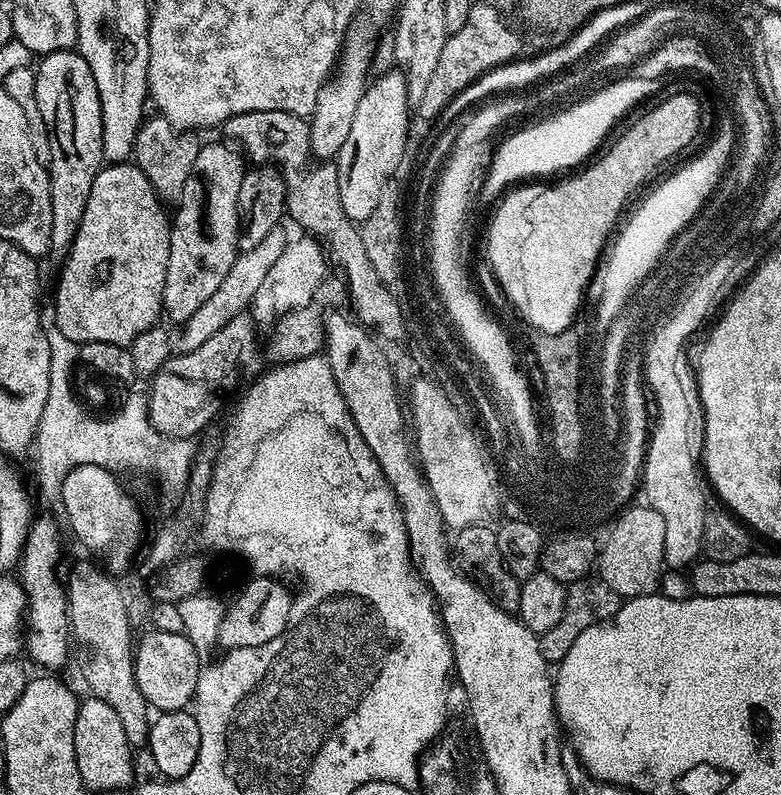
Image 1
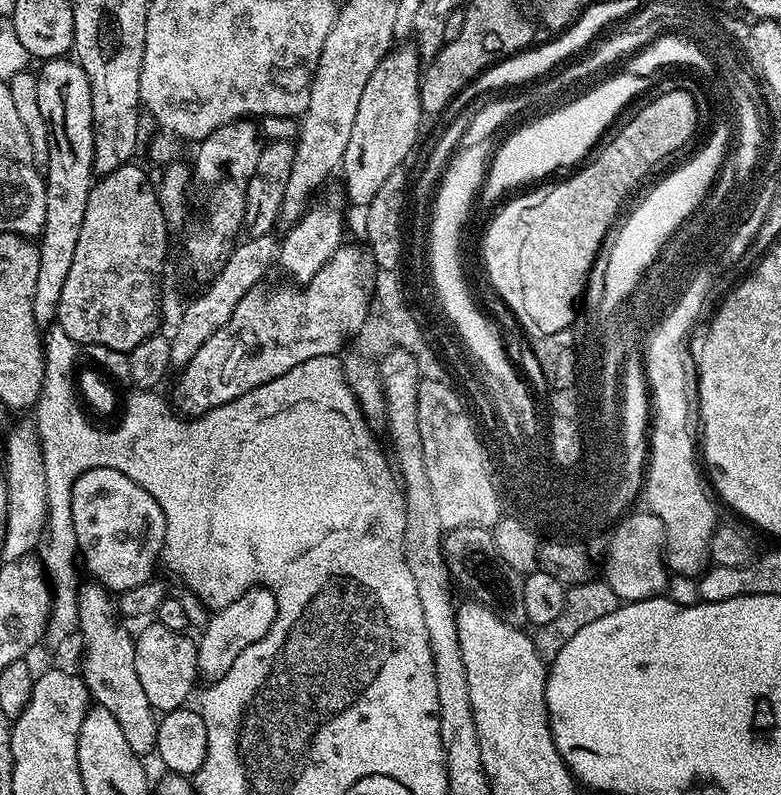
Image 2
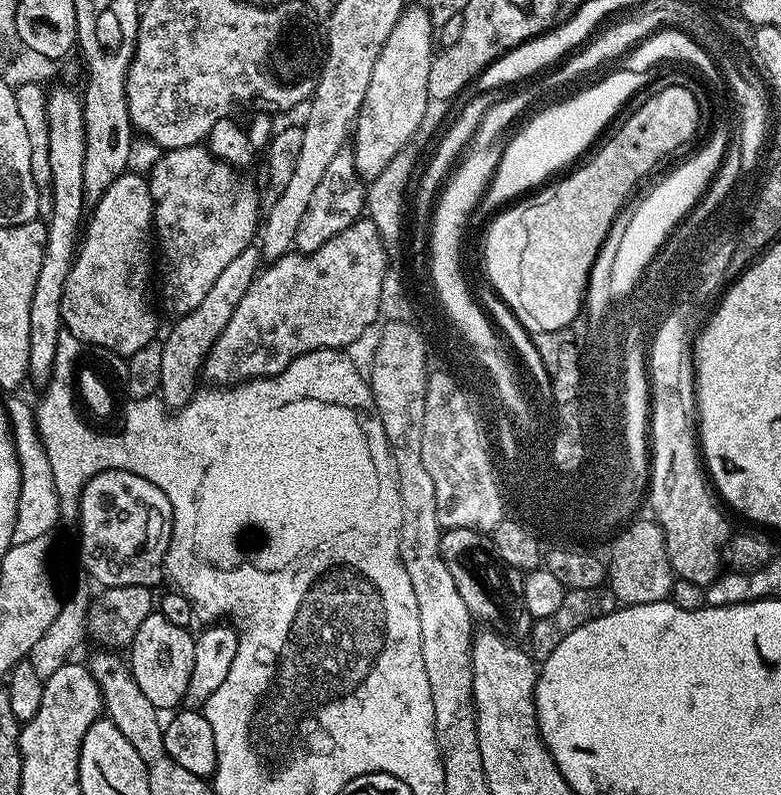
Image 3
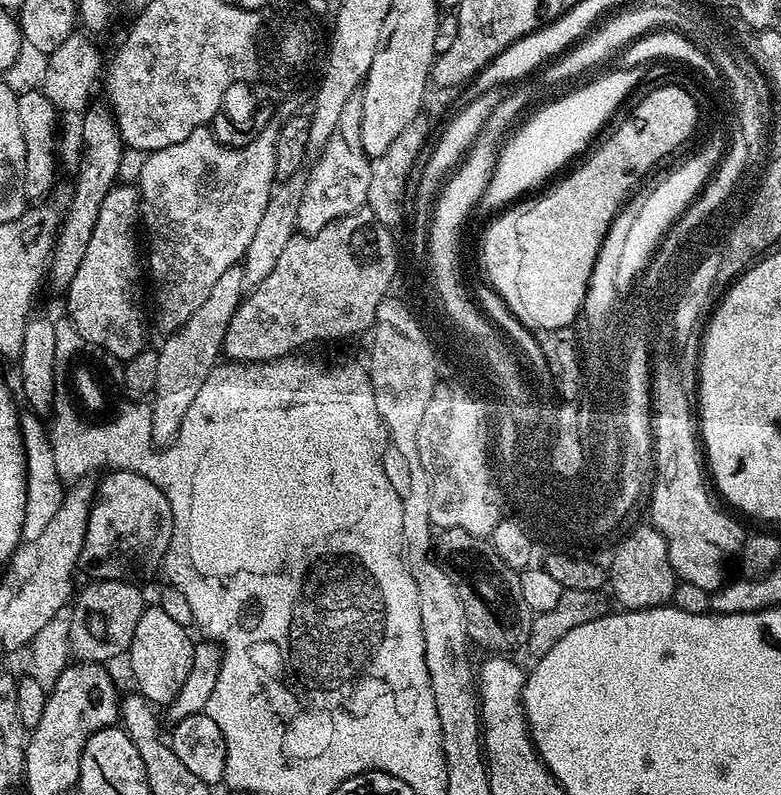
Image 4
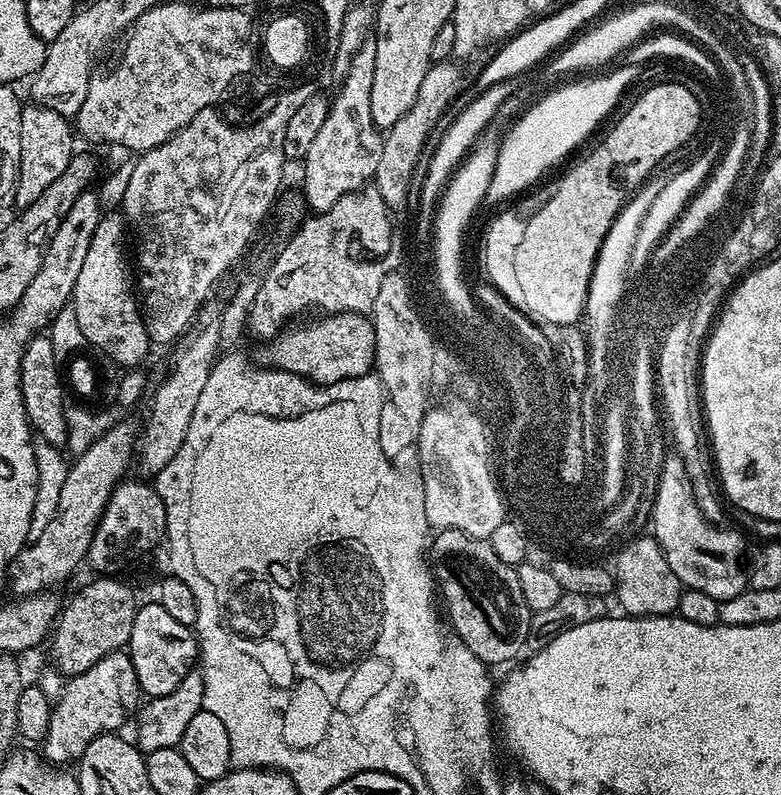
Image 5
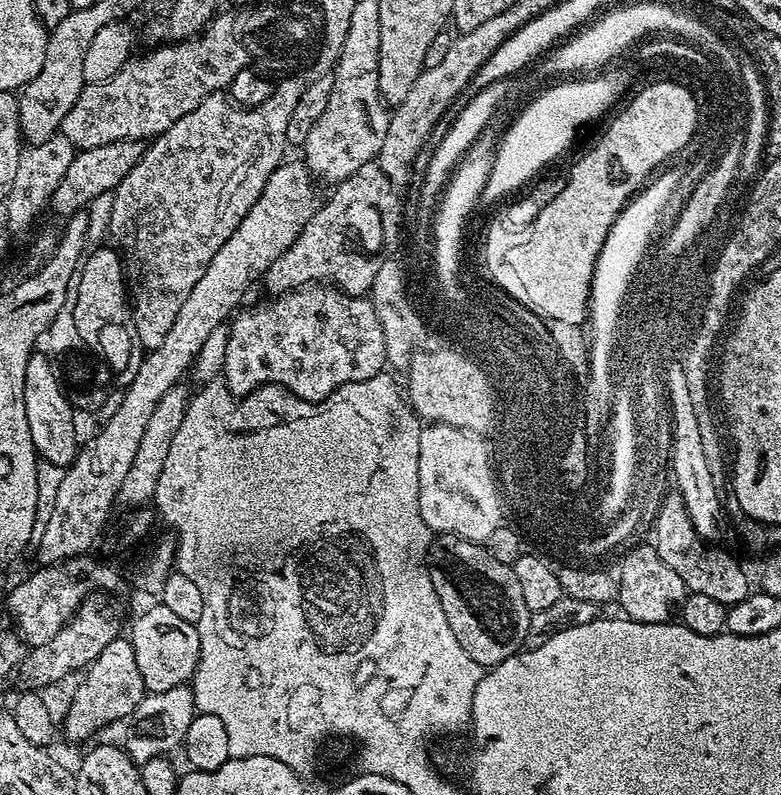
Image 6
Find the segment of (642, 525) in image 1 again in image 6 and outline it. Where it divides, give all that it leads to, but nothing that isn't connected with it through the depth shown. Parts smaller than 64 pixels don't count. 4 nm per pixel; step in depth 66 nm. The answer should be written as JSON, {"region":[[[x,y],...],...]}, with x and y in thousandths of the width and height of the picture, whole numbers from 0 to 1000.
{"region":[[[826,682],[803,691],[799,706],[791,718],[791,761],[800,776],[805,780],[827,782],[828,785],[853,785],[858,777],[864,776],[871,769],[878,748],[873,727],[843,702],[835,691],[834,683]]]}

